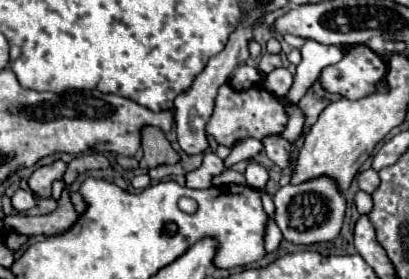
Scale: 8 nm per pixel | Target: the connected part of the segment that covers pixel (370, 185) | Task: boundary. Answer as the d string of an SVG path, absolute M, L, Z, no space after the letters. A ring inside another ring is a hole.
M373 169L361 171L357 175L357 185L359 185L359 189L363 189L367 193L373 193L377 189L377 185L379 185L379 175Z

